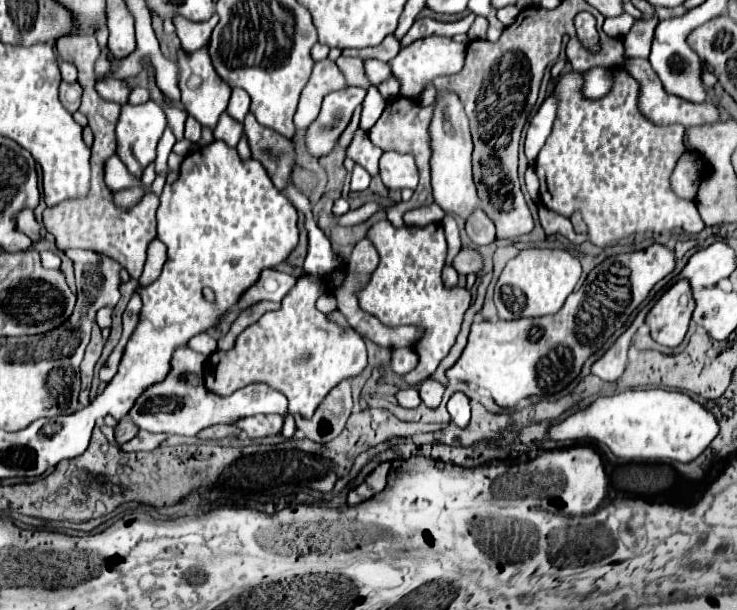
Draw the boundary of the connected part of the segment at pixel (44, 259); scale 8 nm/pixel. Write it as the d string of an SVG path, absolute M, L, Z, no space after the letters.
M52 251L40 252L41 263L43 267L48 269L59 269L61 266L61 259Z

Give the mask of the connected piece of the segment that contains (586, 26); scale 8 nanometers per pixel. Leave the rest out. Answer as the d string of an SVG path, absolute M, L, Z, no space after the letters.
M579 13L575 17L575 31L581 45L583 45L583 39L599 39L595 29L595 19L591 13Z

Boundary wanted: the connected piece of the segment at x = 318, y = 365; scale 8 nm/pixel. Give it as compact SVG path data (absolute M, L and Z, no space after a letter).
M305 275L299 277L297 285L283 299L283 307L279 311L265 313L257 323L247 327L235 341L231 351L215 351L205 363L205 385L209 391L219 395L231 395L233 391L251 385L251 383L267 383L271 389L281 391L289 399L289 413L311 417L323 397L343 379L357 377L367 365L365 341L355 329L343 329L335 321L331 321L325 313L317 311L315 301L323 295L325 283L317 277Z

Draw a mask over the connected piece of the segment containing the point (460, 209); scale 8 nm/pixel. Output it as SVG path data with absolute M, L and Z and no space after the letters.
M445 91L435 97L433 117L429 123L429 139L431 139L429 165L431 165L433 199L437 205L441 205L443 211L453 211L453 213L459 213L463 219L467 219L471 211L477 207L477 189L475 189L473 171L471 171L473 141L471 141L469 121L463 111L463 105L453 91Z

